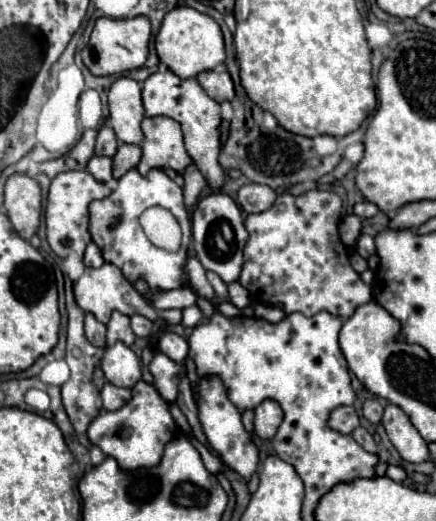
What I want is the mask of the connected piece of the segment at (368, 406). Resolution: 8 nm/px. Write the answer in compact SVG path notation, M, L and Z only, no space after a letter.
M367 400L363 404L363 416L371 422L371 424L379 424L383 418L383 406L377 400Z

